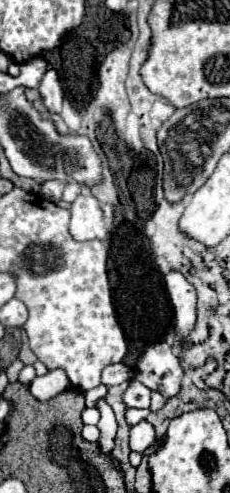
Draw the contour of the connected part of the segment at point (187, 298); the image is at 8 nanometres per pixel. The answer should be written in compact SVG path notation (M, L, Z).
M168 271L164 275L164 283L174 305L176 327L180 337L188 337L190 329L196 323L196 289L188 283L188 279L178 271Z

